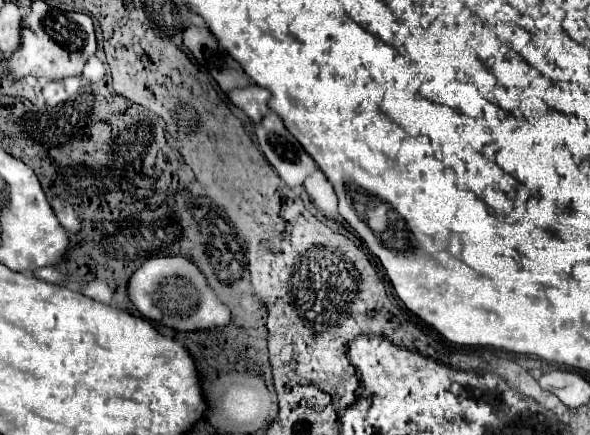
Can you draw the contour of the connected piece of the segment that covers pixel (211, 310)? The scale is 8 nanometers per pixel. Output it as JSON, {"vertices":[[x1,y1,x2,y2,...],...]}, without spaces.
{"vertices":[[181,255,147,259,129,279,127,295,145,319,175,331,215,331,231,323,231,309,217,299,203,271]]}

